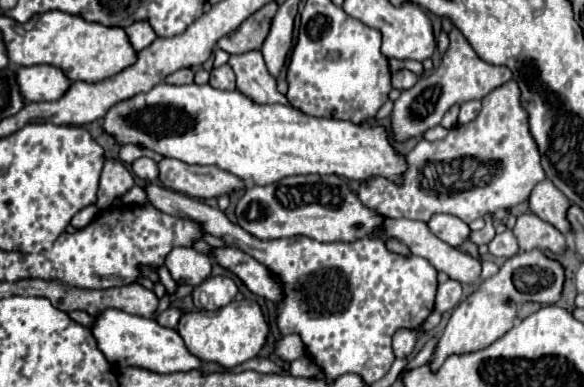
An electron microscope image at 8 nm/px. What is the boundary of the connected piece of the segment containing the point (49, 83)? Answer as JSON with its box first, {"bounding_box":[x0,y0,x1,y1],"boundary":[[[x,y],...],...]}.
{"bounding_box":[17,64,71,102],"boundary":[[[37,64],[37,66],[19,68],[17,84],[21,88],[21,96],[27,102],[41,102],[41,100],[61,98],[71,82],[59,68]]]}

